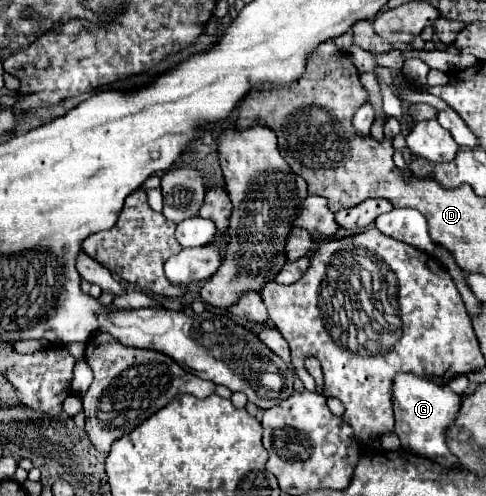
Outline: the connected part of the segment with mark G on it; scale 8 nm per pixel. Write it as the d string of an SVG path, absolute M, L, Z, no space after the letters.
M398 372L398 376L394 376L392 382L392 404L394 404L394 432L398 434L402 448L418 454L418 456L426 456L434 462L438 462L440 466L458 466L458 458L452 456L452 452L446 448L444 442L444 434L446 428L454 422L454 416L460 408L460 396L452 394L448 386L436 386L434 382L420 378L416 374L406 374L406 372Z

